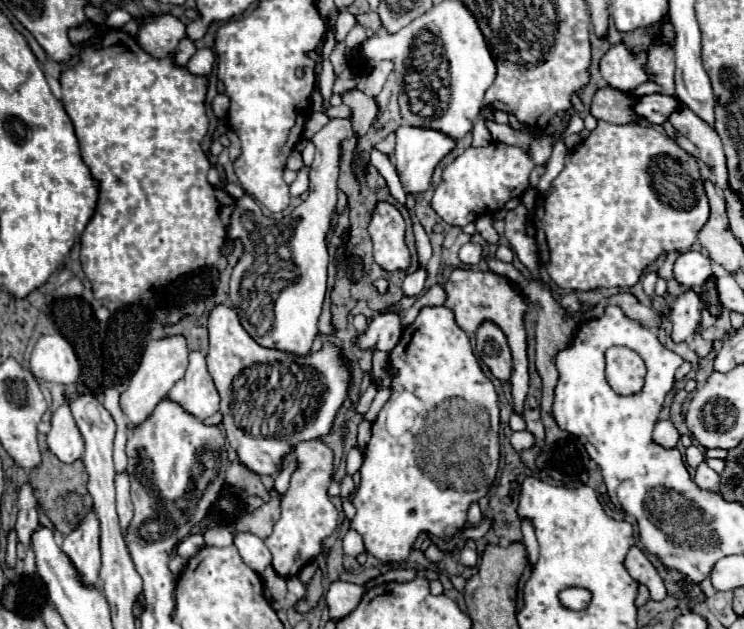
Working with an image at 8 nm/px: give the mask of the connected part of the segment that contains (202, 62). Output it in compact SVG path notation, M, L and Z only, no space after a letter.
M198 49L196 55L188 61L188 69L194 73L194 75L208 77L214 66L214 52L212 49Z

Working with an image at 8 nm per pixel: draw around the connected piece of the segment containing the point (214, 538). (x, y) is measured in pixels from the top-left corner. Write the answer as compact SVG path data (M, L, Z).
M212 527L204 531L204 541L206 545L214 545L214 547L228 547L234 543L234 535L228 527Z

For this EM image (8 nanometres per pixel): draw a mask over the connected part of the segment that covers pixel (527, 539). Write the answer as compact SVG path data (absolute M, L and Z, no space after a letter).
M524 517L524 521L522 521L522 535L524 535L522 541L528 549L528 559L534 565L534 561L538 559L538 541L536 541L536 533L532 527L532 519L528 519L528 517Z

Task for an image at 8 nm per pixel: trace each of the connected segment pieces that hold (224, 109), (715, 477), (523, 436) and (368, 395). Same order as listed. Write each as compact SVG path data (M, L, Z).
M216 95L214 101L212 101L212 111L216 117L224 117L228 113L228 105L230 105L230 99L226 95Z
M702 461L698 465L696 475L694 475L694 481L702 489L720 489L720 475L706 461Z
M524 429L524 431L514 431L512 437L510 437L510 443L512 443L512 447L516 451L526 451L526 449L534 447L536 439L534 439L534 435L528 429Z
M372 383L372 385L366 389L366 393L360 397L360 401L358 401L358 405L356 405L356 411L358 411L358 413L366 413L366 411L370 409L370 403L372 403L374 395L376 395L376 385Z

